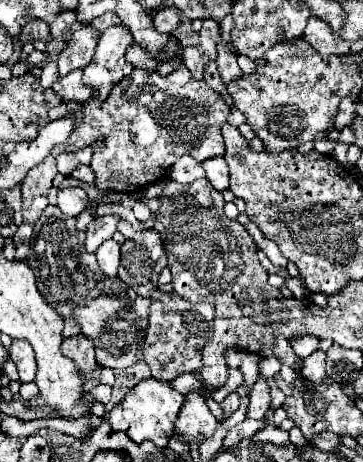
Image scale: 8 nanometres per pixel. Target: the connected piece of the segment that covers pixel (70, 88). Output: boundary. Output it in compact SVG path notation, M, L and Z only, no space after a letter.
M74 69L72 73L68 73L66 77L60 77L52 89L64 97L64 101L68 99L76 99L76 101L88 101L88 97L92 97L92 89L88 89L88 85L82 83L82 69Z

